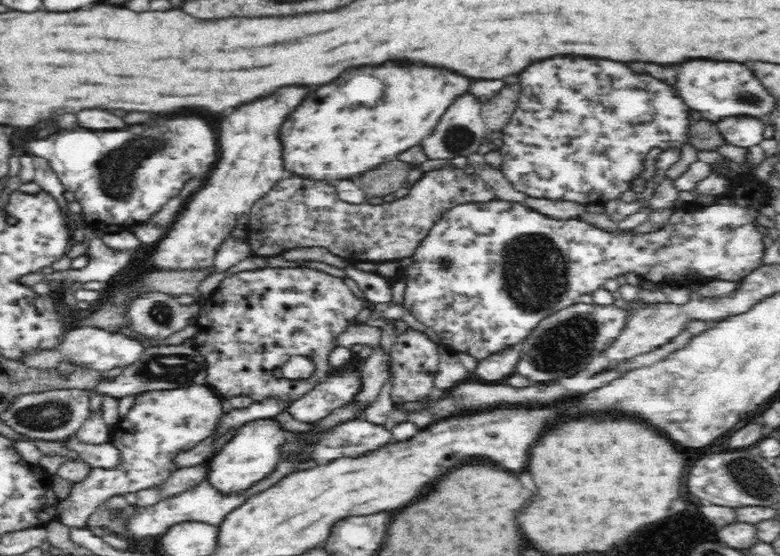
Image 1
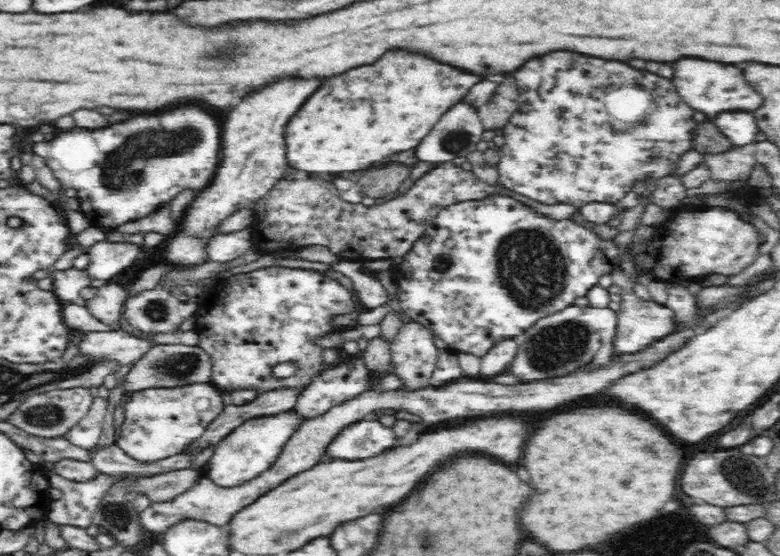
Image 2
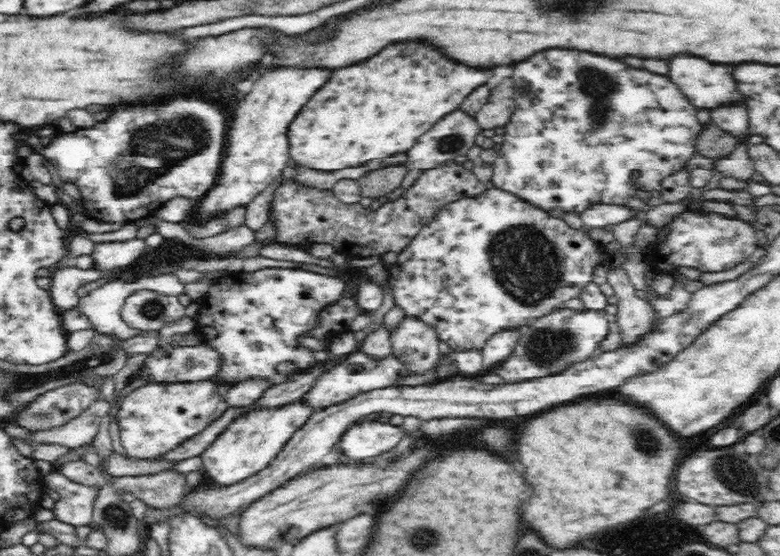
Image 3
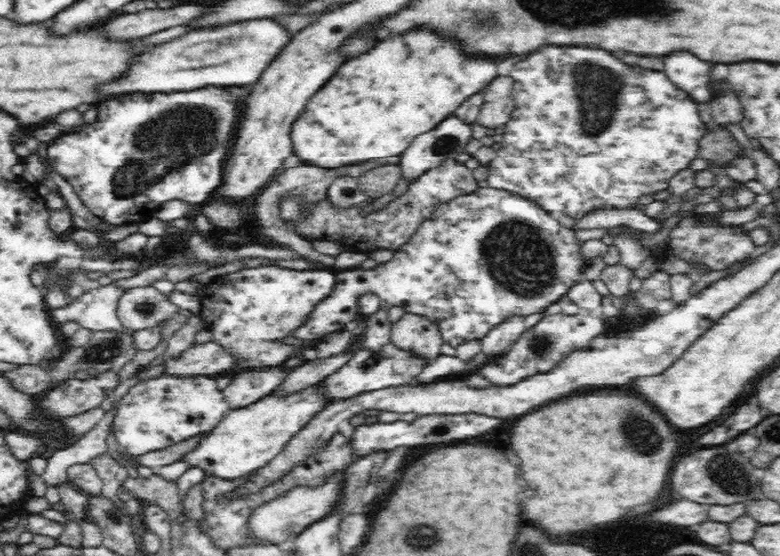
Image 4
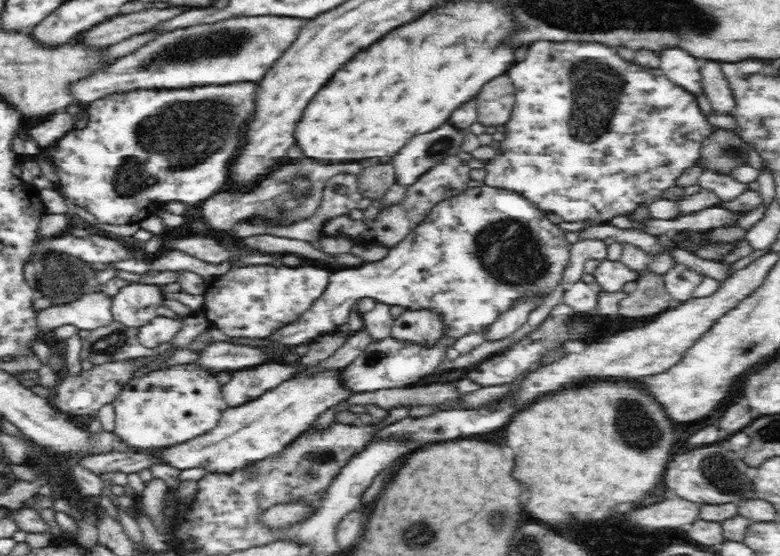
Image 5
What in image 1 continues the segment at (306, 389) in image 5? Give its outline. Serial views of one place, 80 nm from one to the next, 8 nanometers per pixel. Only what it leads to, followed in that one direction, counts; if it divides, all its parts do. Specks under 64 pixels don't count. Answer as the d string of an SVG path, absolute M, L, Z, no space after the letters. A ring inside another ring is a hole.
M270 418L248 421L240 426L220 451L208 460L207 483L220 497L238 497L254 489L259 482L276 473L280 460L279 444L283 443L285 432L278 421Z

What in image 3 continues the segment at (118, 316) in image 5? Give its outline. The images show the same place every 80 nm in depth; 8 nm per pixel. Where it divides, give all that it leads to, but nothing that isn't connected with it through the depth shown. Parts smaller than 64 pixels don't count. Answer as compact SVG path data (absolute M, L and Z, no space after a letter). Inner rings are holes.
M138 290L126 298L124 306L122 306L121 316L130 328L142 332L159 331L168 322L176 322L176 320L186 317L186 306L178 302L177 296L159 294L152 290Z

